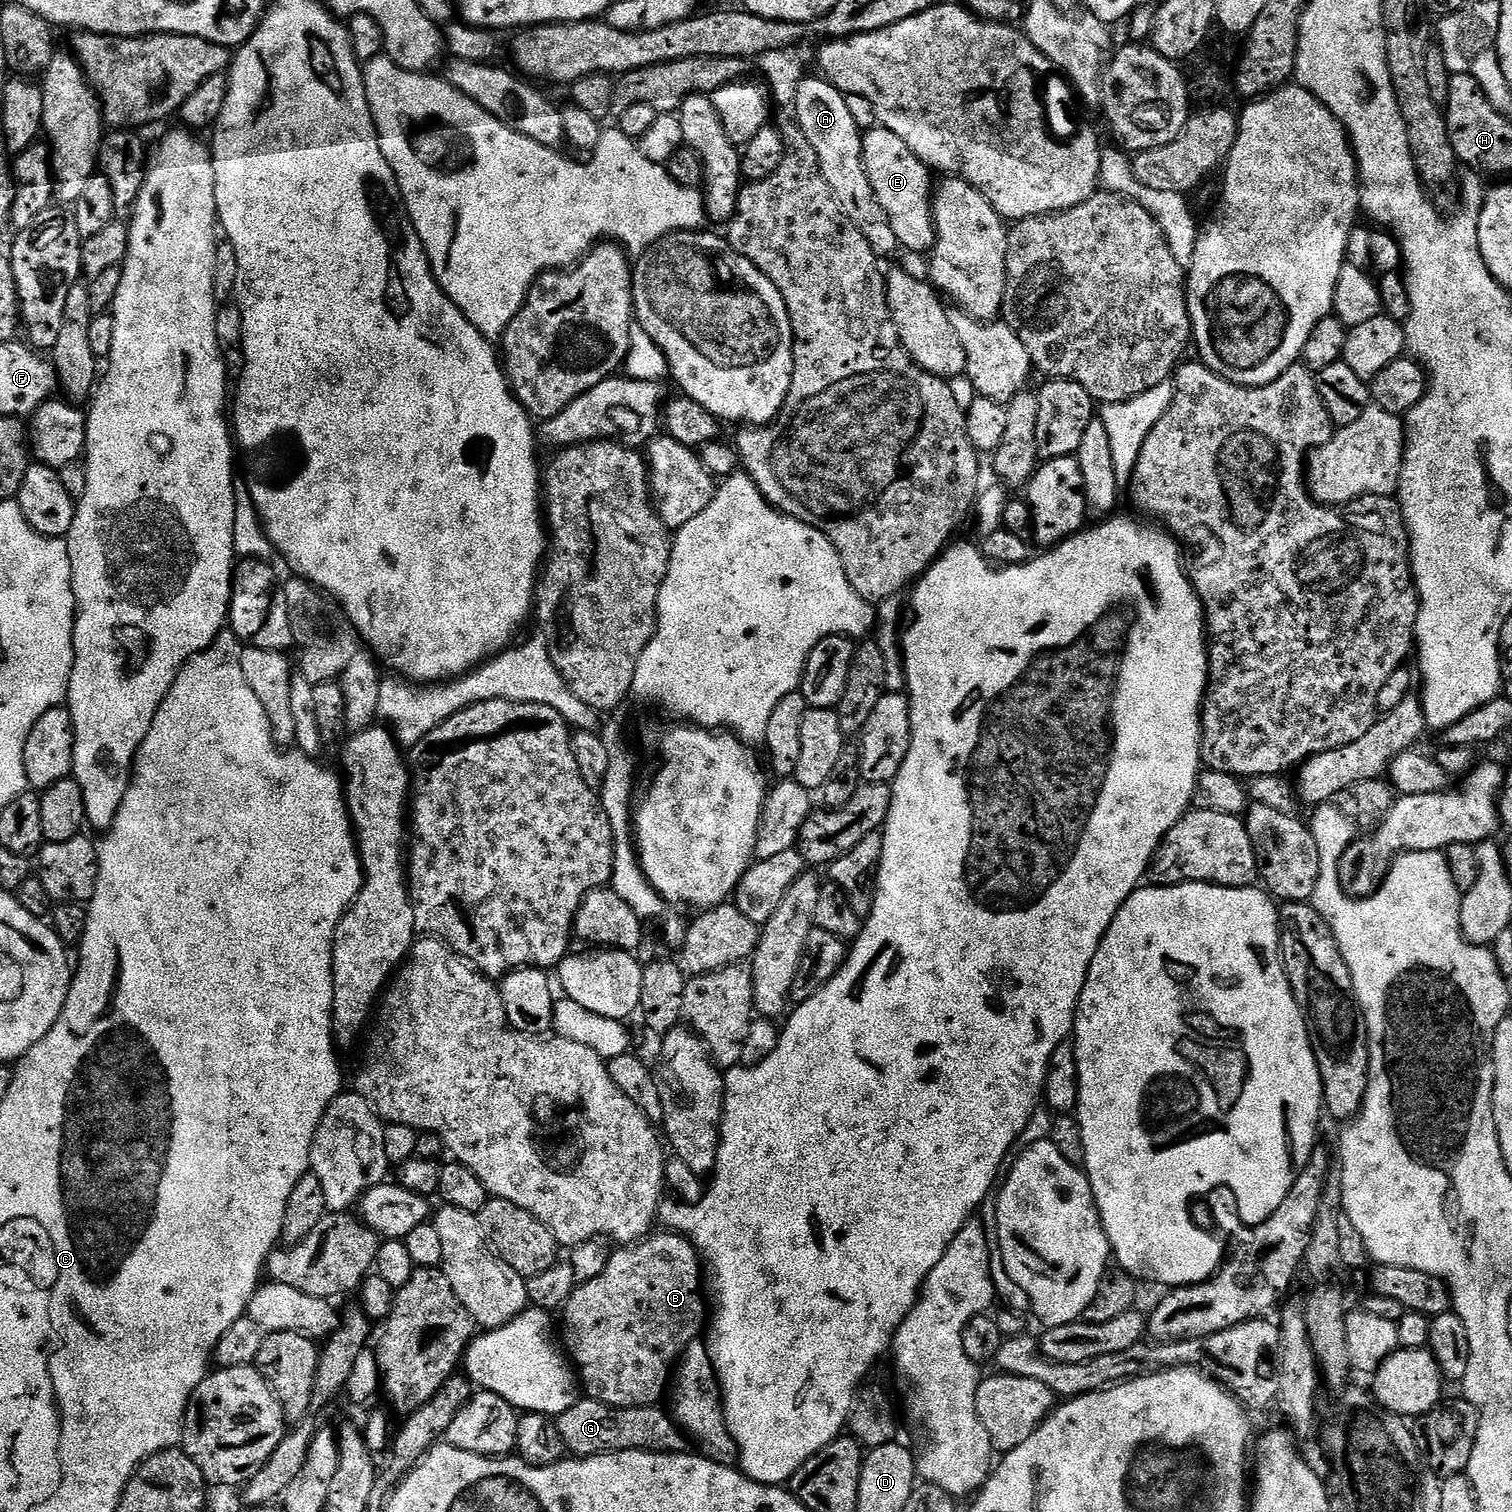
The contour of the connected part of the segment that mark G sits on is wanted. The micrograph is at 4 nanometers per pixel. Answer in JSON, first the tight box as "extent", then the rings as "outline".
{"extent":[555,1398,689,1457],"outline":[[[587,1398],[577,1399],[570,1410],[566,1410],[561,1416],[555,1417],[558,1426],[558,1434],[562,1434],[562,1442],[565,1449],[573,1457],[605,1456],[607,1452],[667,1452],[669,1454],[684,1454],[689,1451],[689,1437],[683,1428],[676,1423],[673,1415],[663,1412],[660,1406],[643,1408],[619,1408],[607,1405],[606,1402],[598,1402]]]}

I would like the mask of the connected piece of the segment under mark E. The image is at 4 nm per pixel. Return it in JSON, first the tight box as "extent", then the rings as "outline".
{"extent":[862,127,935,253],"outline":[[[874,127],[863,133],[862,162],[866,170],[866,178],[870,178],[870,186],[874,186],[874,198],[882,210],[886,210],[886,218],[890,218],[890,226],[896,235],[896,243],[908,252],[931,253],[935,246],[935,218],[932,216],[932,200],[934,193],[933,173],[923,162],[888,128]]]}

